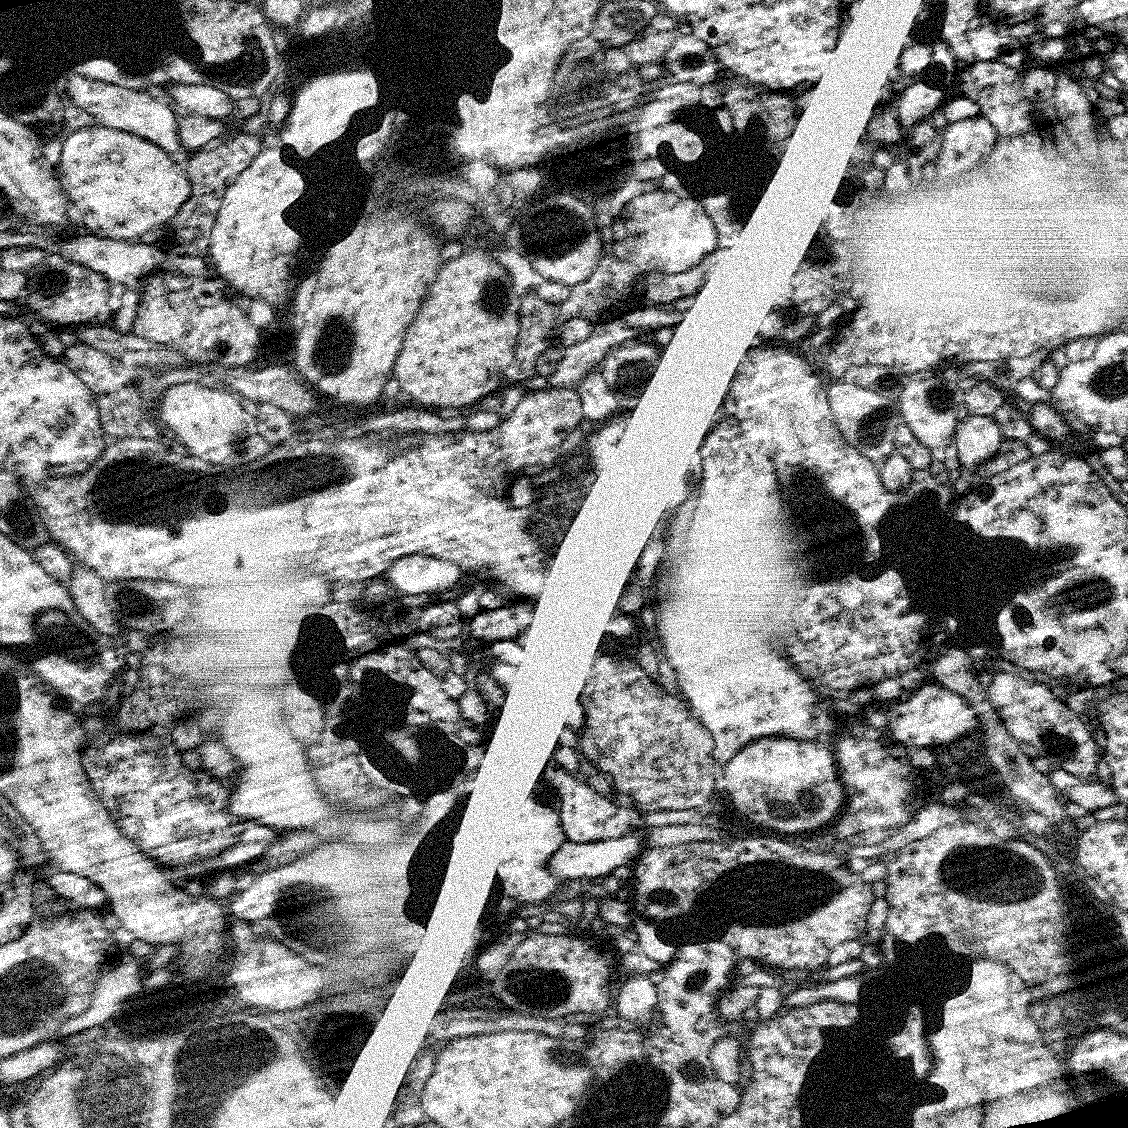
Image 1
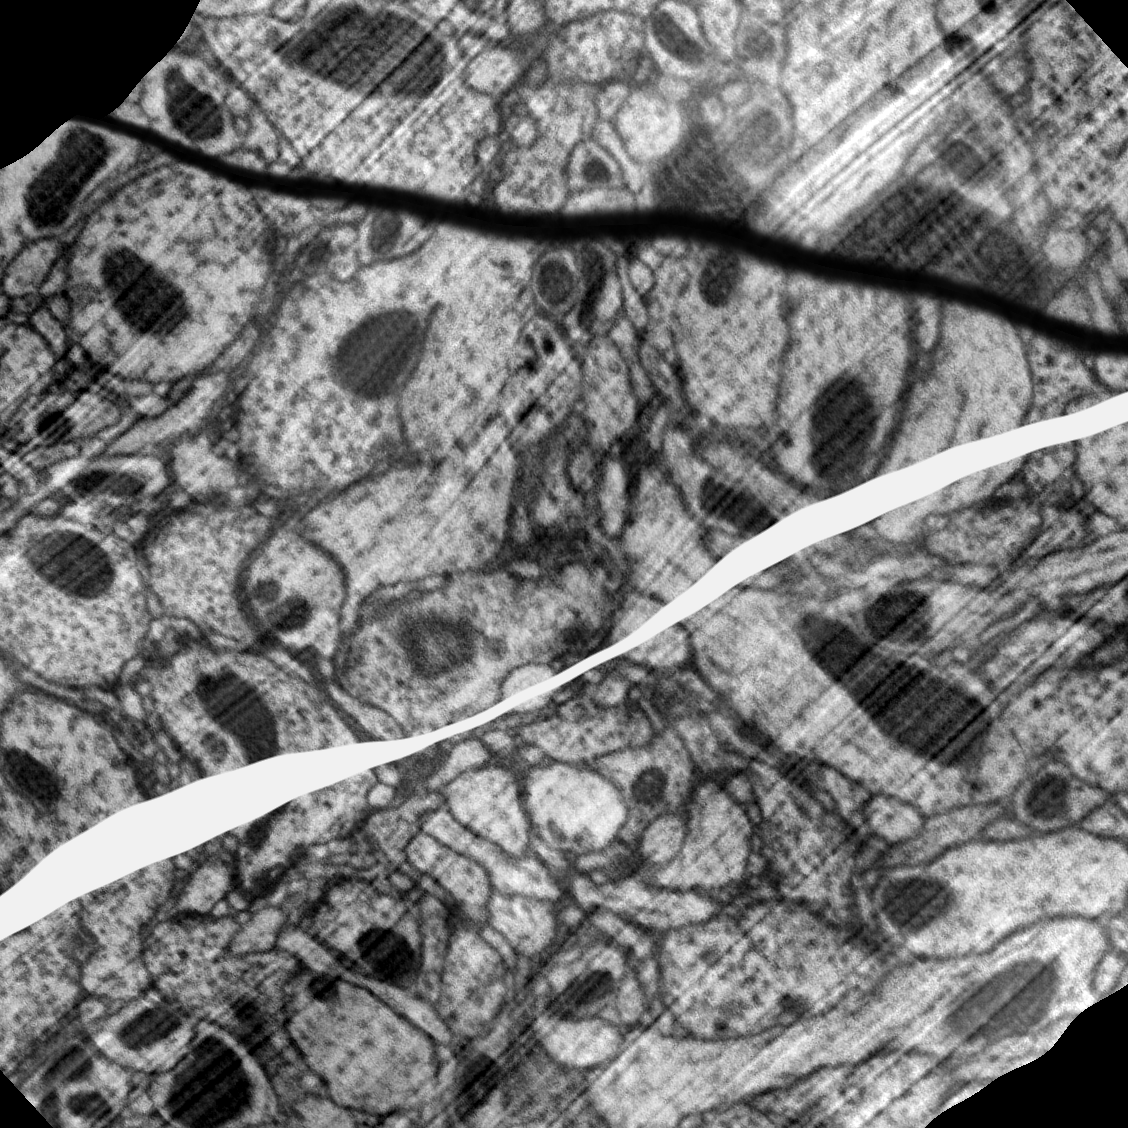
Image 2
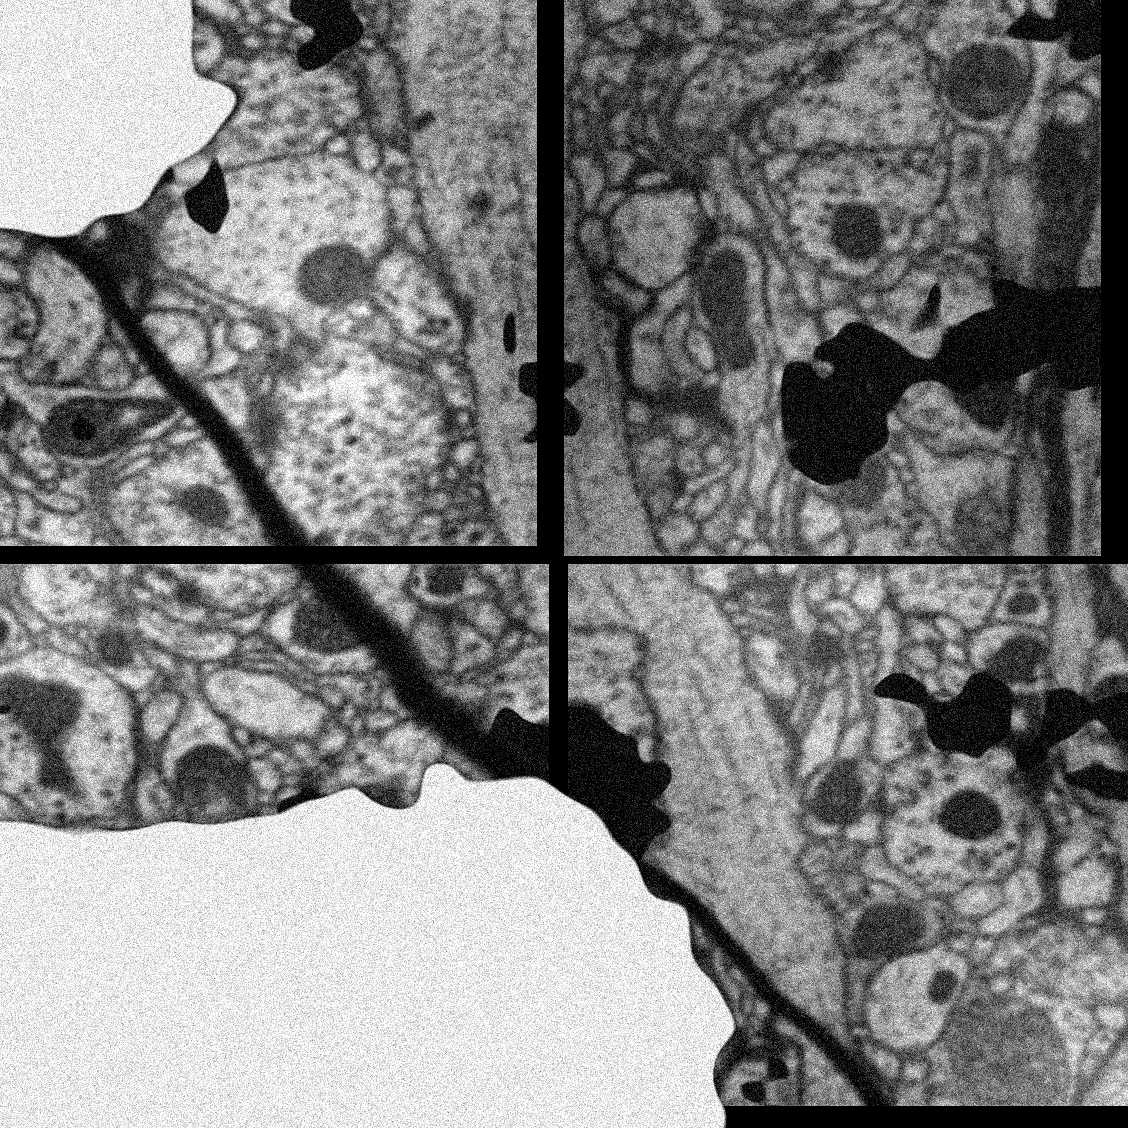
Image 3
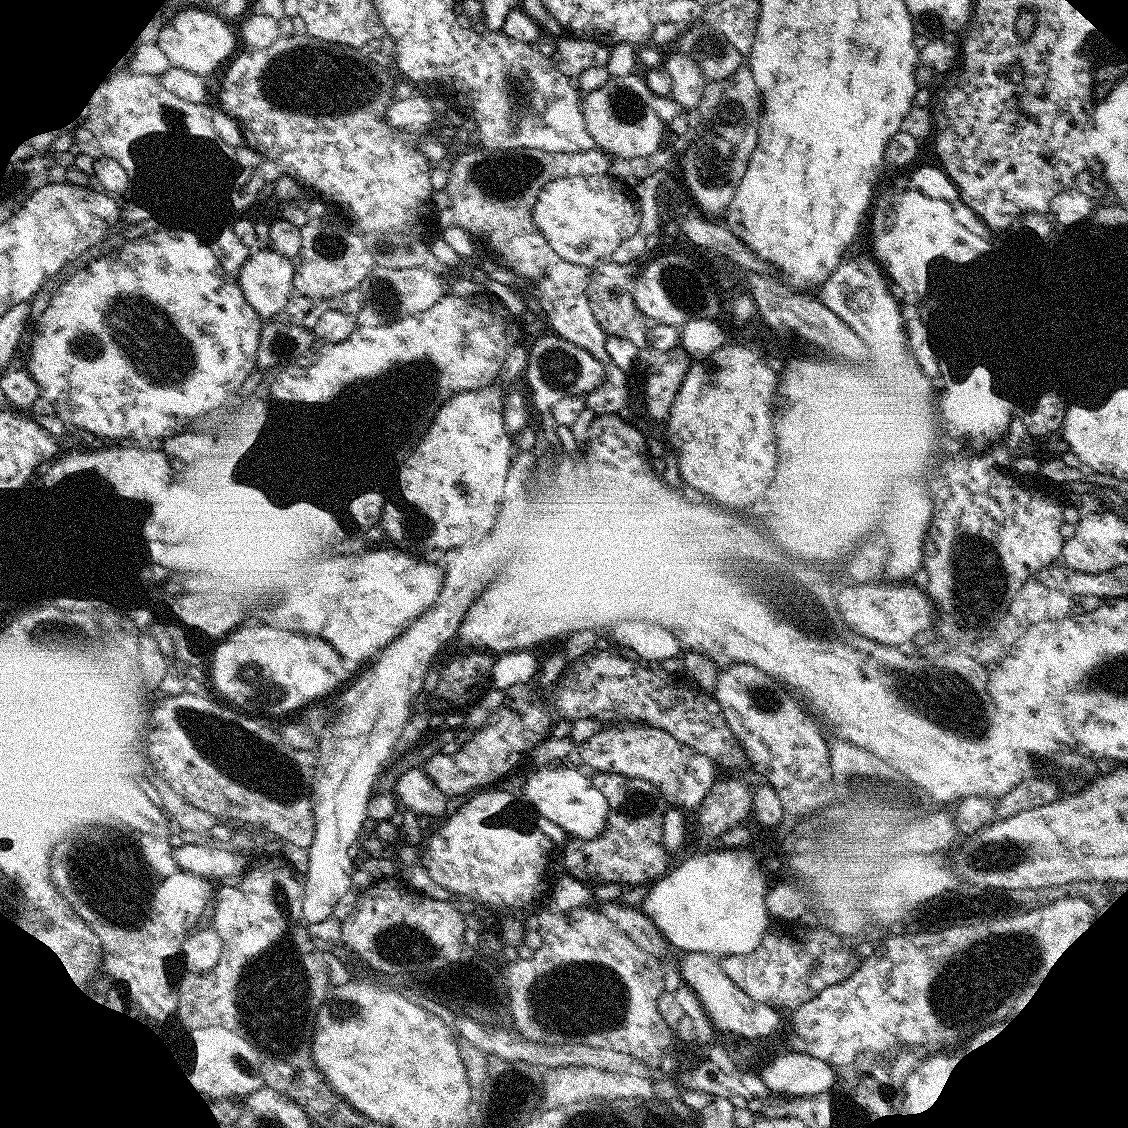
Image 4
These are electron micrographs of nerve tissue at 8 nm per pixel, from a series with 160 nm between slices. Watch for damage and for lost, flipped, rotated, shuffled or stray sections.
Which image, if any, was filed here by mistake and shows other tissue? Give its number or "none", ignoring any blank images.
3

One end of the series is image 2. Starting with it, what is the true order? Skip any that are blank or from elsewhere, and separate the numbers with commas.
2, 1, 4

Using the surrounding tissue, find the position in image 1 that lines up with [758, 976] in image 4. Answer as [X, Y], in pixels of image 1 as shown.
[178, 828]

